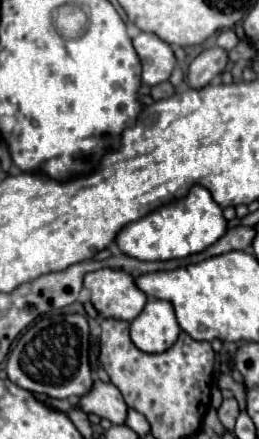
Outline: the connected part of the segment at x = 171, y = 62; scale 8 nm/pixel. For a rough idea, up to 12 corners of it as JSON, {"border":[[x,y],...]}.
{"border":[[153,33],[133,37],[145,85],[171,77],[177,59]]}

